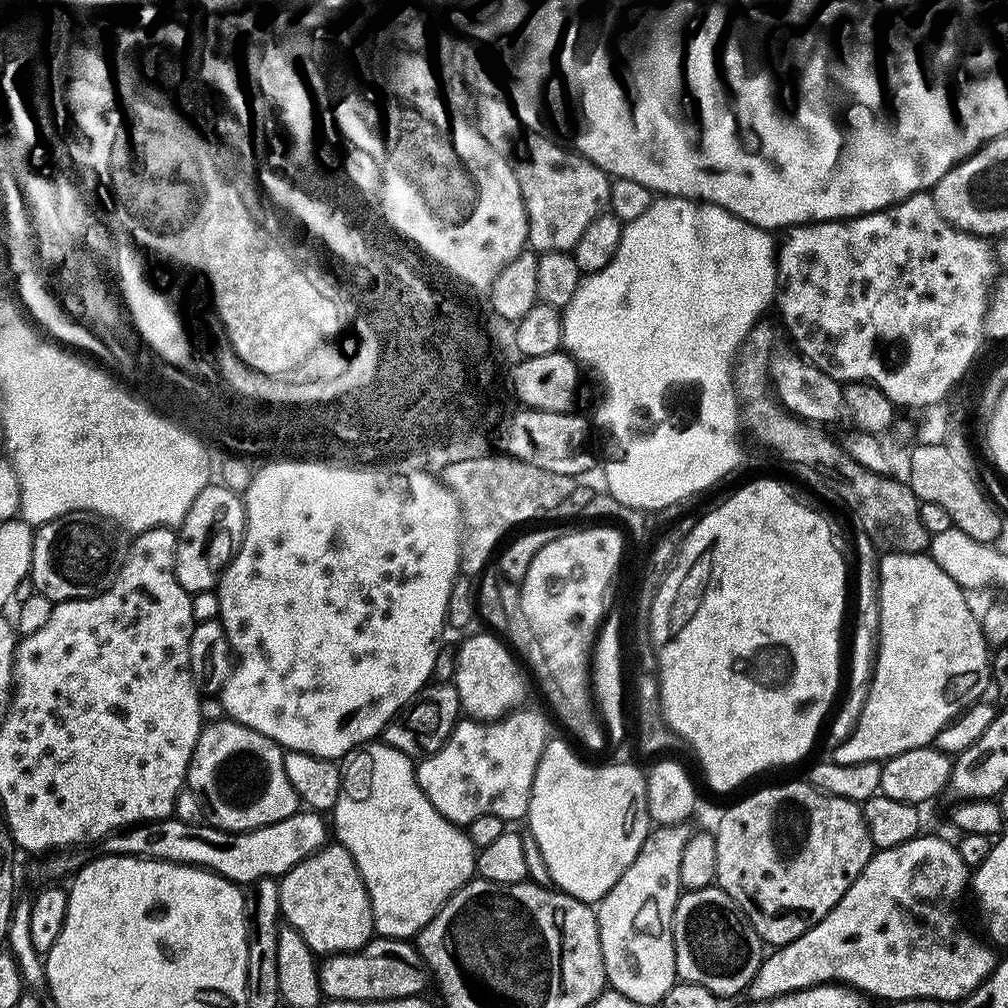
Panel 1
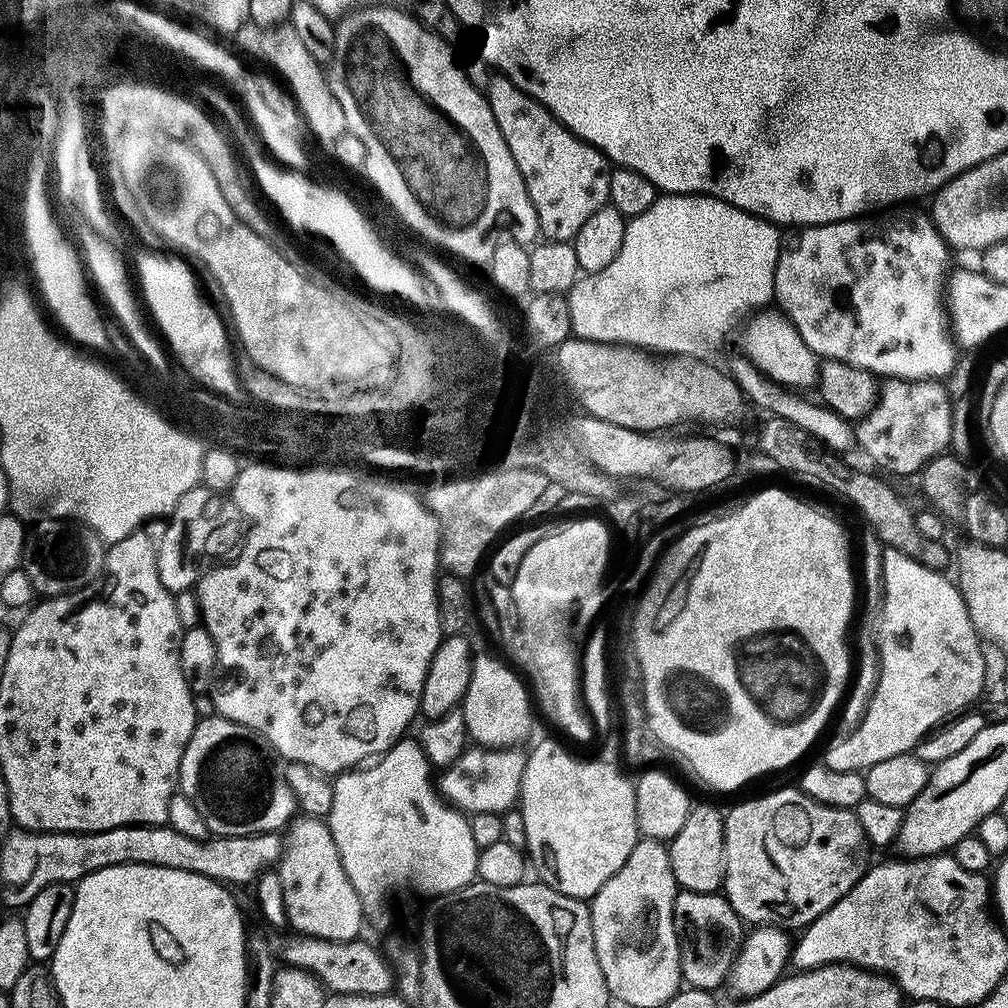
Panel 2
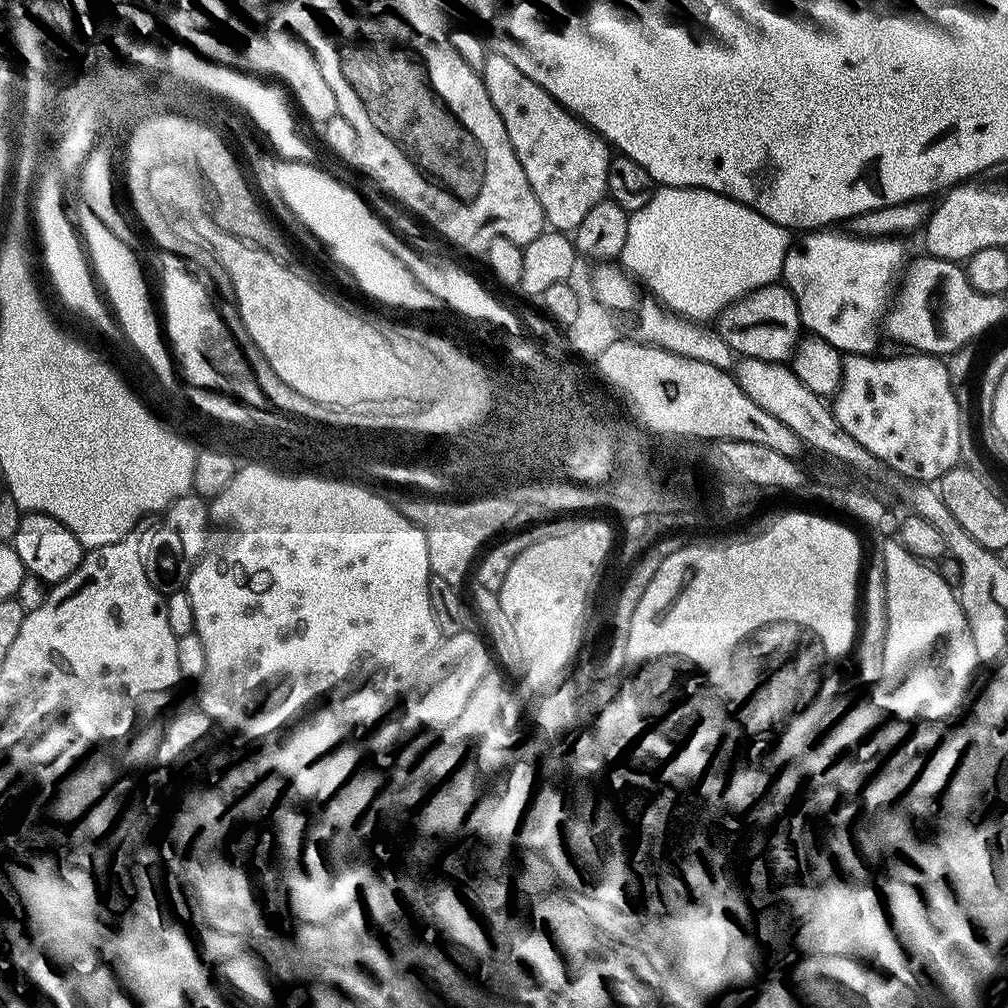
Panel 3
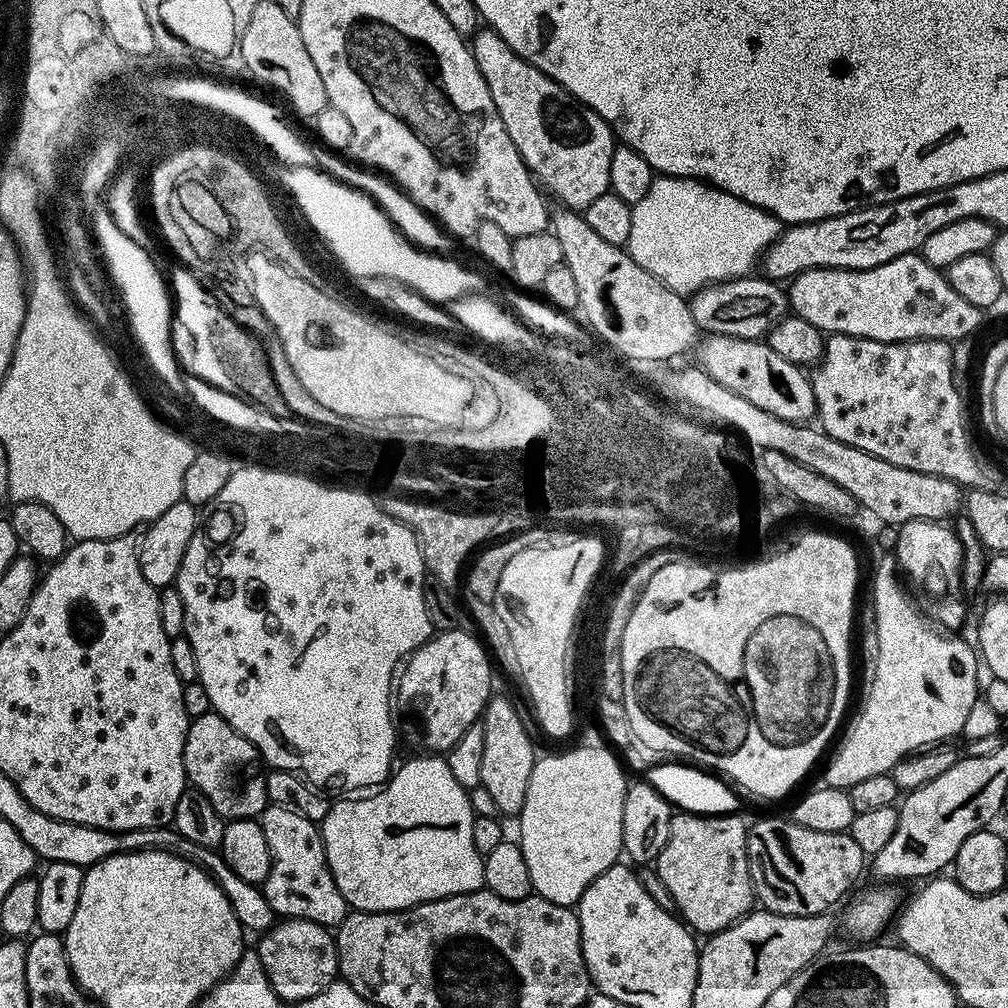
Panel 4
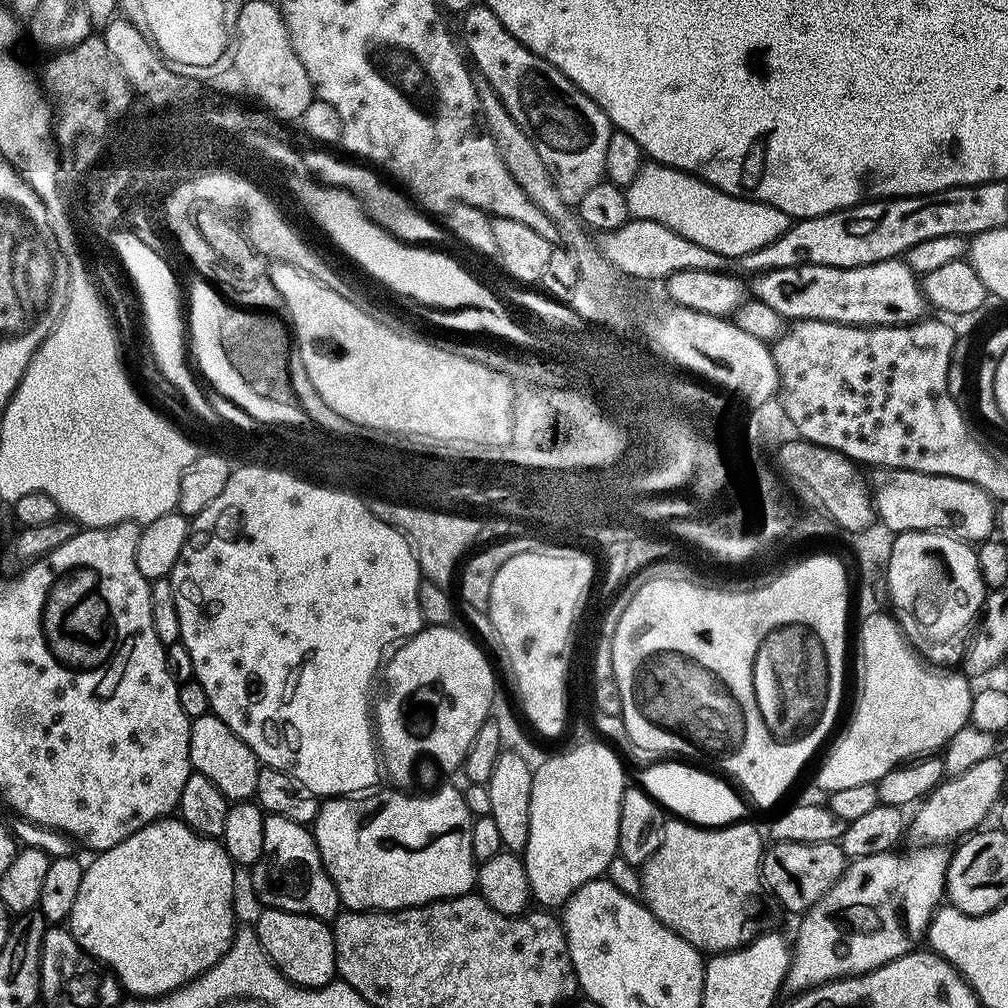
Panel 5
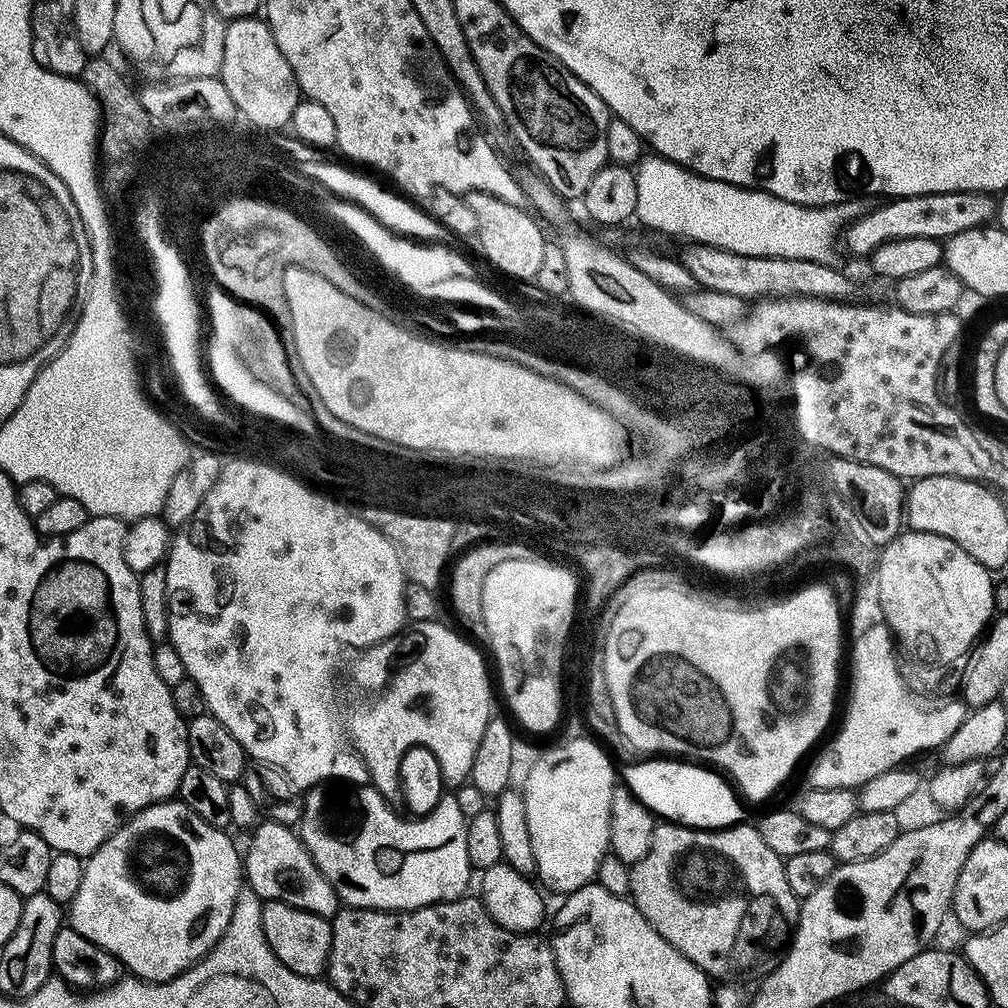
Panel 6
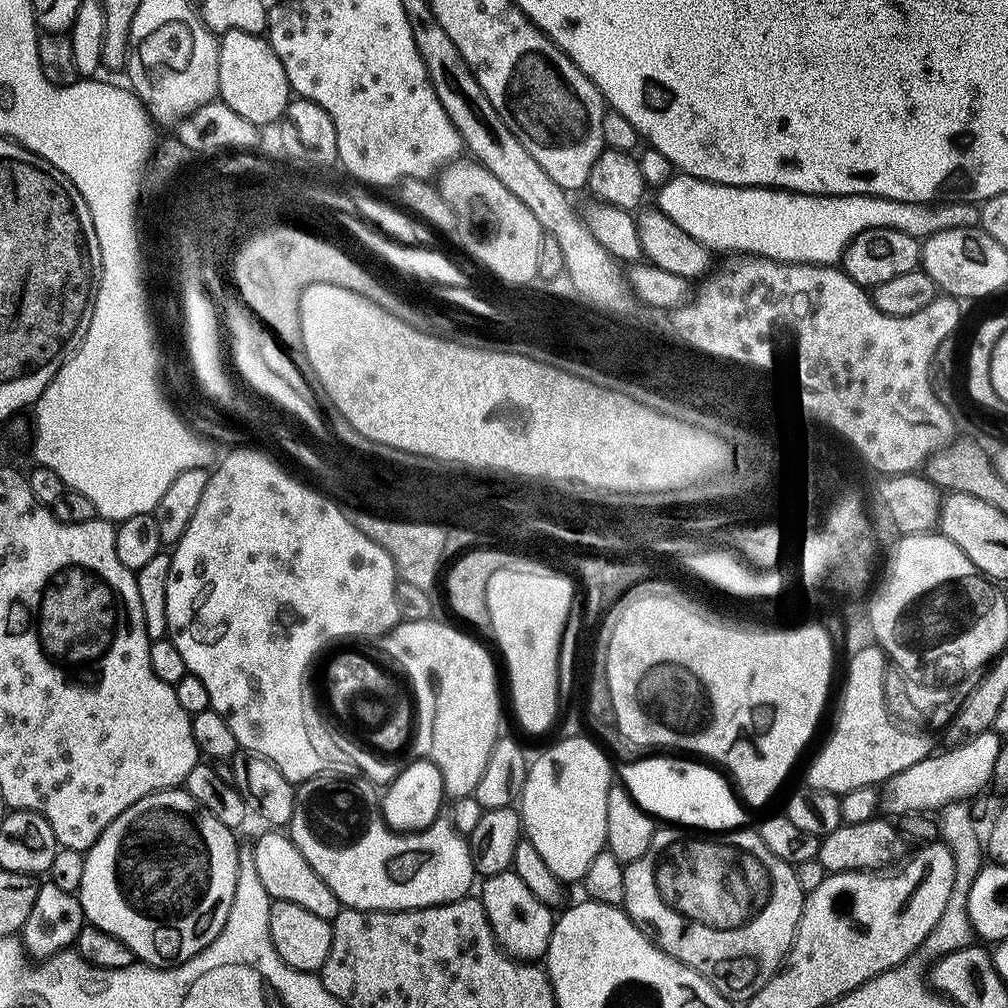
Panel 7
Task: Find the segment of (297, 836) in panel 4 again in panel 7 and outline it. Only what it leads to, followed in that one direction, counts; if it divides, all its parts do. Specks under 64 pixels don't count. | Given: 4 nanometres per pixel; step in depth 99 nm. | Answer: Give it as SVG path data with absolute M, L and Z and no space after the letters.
M264 830L256 840L256 845L251 845L254 854L254 870L258 870L258 878L262 878L262 886L266 886L266 894L273 900L282 902L295 902L297 906L303 906L310 910L310 914L318 914L318 918L331 922L342 907L340 899L318 878L314 866L302 858L302 850L294 846L291 835L280 830Z

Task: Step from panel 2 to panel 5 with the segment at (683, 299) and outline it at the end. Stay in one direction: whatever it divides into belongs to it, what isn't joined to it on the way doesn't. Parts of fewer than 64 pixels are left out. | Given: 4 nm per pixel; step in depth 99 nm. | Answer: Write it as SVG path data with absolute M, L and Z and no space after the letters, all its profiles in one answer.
M655 162L645 163L626 191L631 219L662 222L662 226L670 226L670 230L690 238L690 242L698 242L698 246L706 246L729 258L739 258L774 242L790 225L790 217L774 206L731 196L699 176Z

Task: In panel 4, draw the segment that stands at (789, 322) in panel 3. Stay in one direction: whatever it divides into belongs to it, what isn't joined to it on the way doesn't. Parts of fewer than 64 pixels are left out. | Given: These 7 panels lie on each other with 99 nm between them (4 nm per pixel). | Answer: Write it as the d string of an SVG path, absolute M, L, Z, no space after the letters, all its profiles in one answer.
M749 274L735 280L722 280L691 293L688 309L701 333L743 340L767 337L777 320L786 315L786 296L779 283Z

